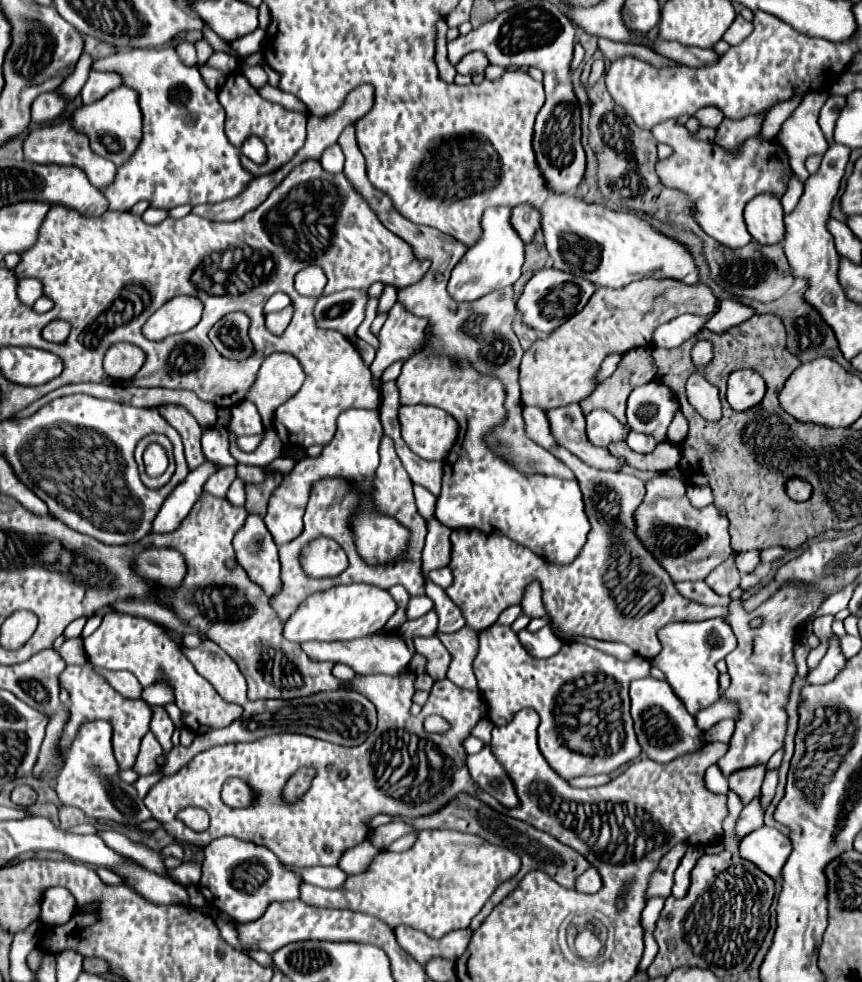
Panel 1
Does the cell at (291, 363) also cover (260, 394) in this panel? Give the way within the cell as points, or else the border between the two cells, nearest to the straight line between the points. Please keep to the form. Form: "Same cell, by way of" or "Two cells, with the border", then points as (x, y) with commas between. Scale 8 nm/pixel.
Same cell, by way of (275, 380)

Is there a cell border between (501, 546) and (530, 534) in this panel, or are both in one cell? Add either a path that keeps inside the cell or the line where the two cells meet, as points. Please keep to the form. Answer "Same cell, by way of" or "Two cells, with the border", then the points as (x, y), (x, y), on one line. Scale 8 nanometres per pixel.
Two cells, with the border (466, 529), (482, 531), (487, 535), (506, 535), (515, 543), (519, 543), (519, 545), (523, 545), (528, 550), (533, 551), (535, 555), (556, 565)

